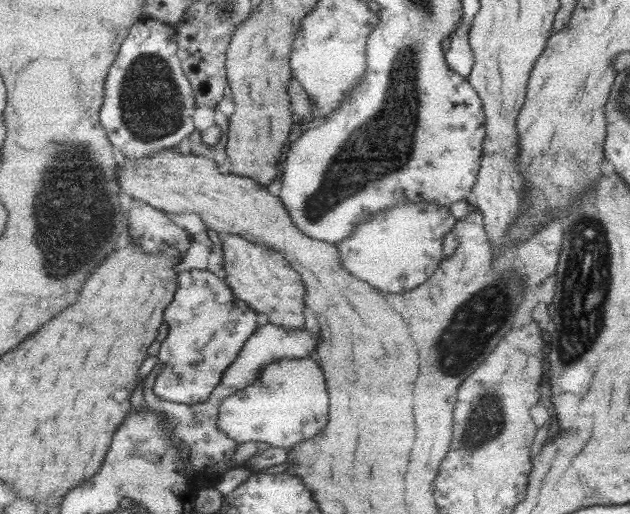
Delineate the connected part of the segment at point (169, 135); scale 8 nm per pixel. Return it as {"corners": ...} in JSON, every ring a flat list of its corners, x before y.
{"corners":[[141,17,132,26,128,37,120,46,120,53,109,71,106,82,104,108,100,121,108,133,110,141,119,148,122,156,128,160,140,160,146,155,156,154,165,148,177,146,183,138,195,132,197,99,192,82,185,76,181,58,178,55,178,35,176,28,159,19]]}

